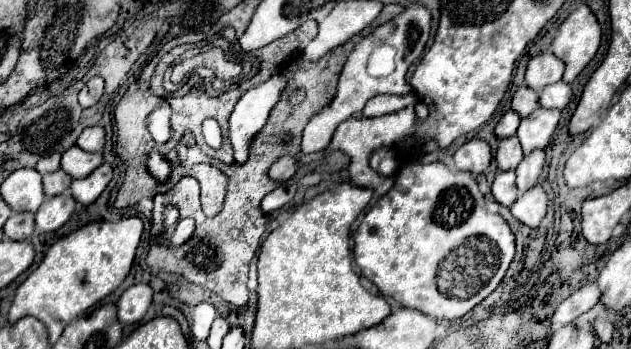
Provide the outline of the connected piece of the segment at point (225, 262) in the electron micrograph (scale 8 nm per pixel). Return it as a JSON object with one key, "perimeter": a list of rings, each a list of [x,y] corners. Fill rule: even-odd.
{"perimeter":[[[341,46],[333,52],[329,52],[321,62],[303,64],[299,70],[293,72],[293,78],[291,78],[289,86],[285,88],[285,96],[271,110],[267,124],[261,128],[257,138],[253,138],[253,142],[249,146],[247,162],[225,166],[225,174],[229,176],[229,186],[227,186],[227,196],[225,196],[225,208],[221,210],[221,214],[217,218],[195,216],[195,222],[197,222],[195,234],[183,246],[159,248],[155,244],[155,252],[165,252],[163,270],[183,274],[185,280],[215,292],[217,296],[221,296],[225,302],[229,302],[233,306],[247,304],[249,262],[253,260],[253,256],[259,248],[259,240],[265,234],[265,228],[269,224],[267,214],[263,214],[263,210],[261,210],[261,200],[265,194],[269,194],[273,188],[279,186],[277,182],[271,182],[267,170],[275,160],[291,154],[293,142],[301,142],[301,134],[303,134],[303,128],[309,122],[309,118],[333,100],[337,80],[339,80],[339,74],[341,74],[345,62],[347,62],[345,46]],[[299,88],[305,90],[305,100],[297,106],[291,106],[289,96]],[[283,134],[293,136],[291,144],[281,142]]]}

